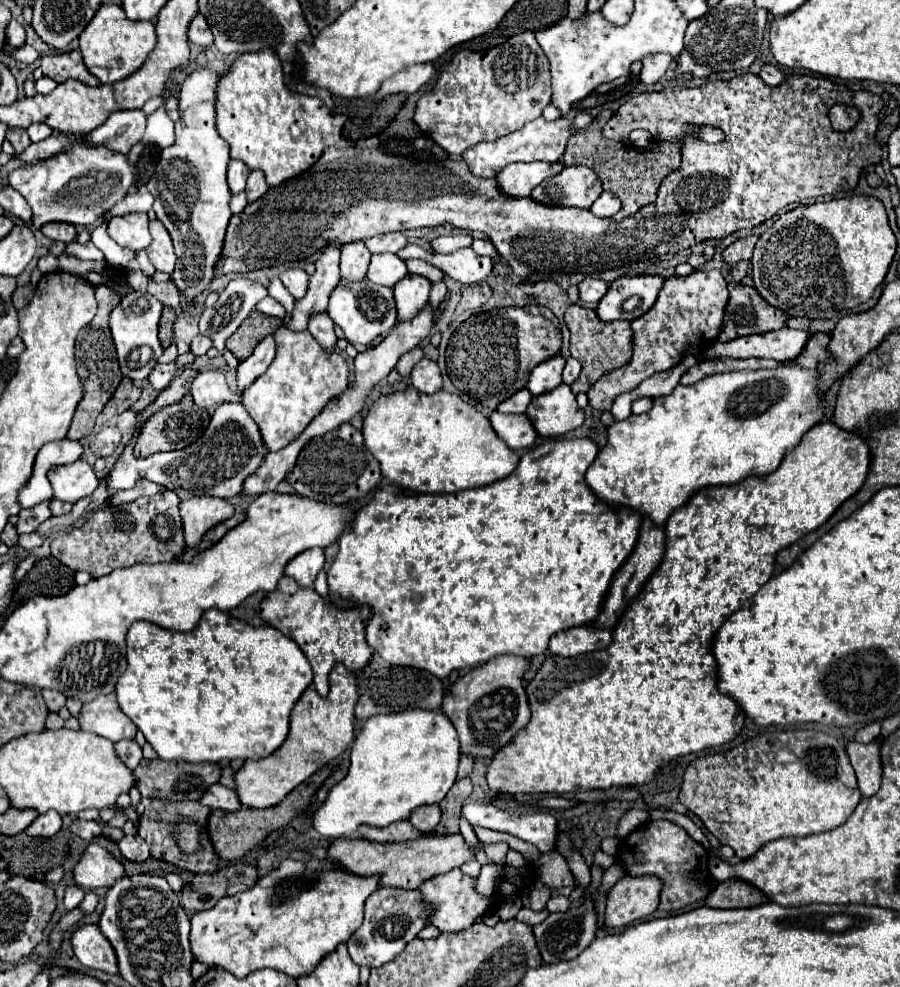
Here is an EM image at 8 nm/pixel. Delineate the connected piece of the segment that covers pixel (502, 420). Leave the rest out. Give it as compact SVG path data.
M494 411L490 423L498 437L508 443L510 449L528 449L538 439L538 433L526 414L505 414Z

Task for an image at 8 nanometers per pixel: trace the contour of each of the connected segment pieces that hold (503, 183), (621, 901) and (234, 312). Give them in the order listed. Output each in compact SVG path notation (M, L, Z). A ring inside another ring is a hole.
M532 161L532 163L510 163L504 171L498 173L498 183L502 191L514 197L528 197L534 187L538 187L544 179L558 175L564 169L564 163L548 163L548 161Z
M624 875L608 893L604 925L610 929L624 929L648 917L658 907L660 889L662 883L654 877L630 879L630 875Z
M238 277L228 283L220 293L220 299L214 307L204 309L200 317L200 333L210 335L214 347L222 353L224 341L232 335L240 323L250 315L260 299L268 295L266 287L260 281Z

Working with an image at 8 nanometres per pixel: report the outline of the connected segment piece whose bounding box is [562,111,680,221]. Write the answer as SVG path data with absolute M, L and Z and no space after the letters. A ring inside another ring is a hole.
M600 113L588 127L578 129L570 139L566 153L562 161L566 165L588 165L598 171L598 177L604 183L604 191L614 193L622 201L620 213L614 215L616 221L622 221L624 217L634 215L638 209L644 205L652 203L656 199L656 191L660 181L674 169L680 167L680 147L676 143L666 143L666 141L652 141L648 147L640 149L632 143L622 143L622 141L610 141L602 135L602 127L606 121L606 113Z

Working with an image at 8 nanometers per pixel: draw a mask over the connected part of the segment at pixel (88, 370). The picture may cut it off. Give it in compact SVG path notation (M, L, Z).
M98 285L96 289L96 299L98 299L98 311L96 317L90 321L90 325L86 325L76 339L76 367L78 367L78 377L82 381L84 387L84 395L82 401L76 407L70 431L68 431L68 439L86 439L90 437L90 433L94 431L94 419L100 415L100 411L104 409L104 405L110 401L110 397L114 395L118 383L122 381L122 373L116 361L116 349L112 343L112 335L110 335L110 327L108 327L108 317L110 311L120 303L120 297L116 295L114 289L106 287L106 285Z

